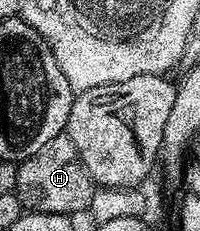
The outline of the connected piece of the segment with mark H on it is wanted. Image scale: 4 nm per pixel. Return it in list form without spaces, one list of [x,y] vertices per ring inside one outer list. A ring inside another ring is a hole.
[[[64,131],[56,135],[56,139],[48,139],[36,155],[28,155],[23,161],[17,162],[18,186],[17,192],[27,202],[30,201],[35,210],[43,213],[74,213],[85,214],[92,203],[96,183],[84,167],[80,155],[76,151],[76,143]]]

